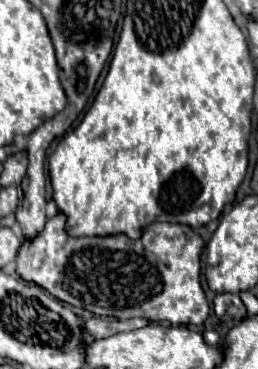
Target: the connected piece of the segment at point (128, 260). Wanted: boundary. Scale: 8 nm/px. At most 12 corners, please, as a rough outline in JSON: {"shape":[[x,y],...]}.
{"shape":[[55,213],[17,275],[93,315],[203,325],[203,239],[151,223],[69,237]]}

